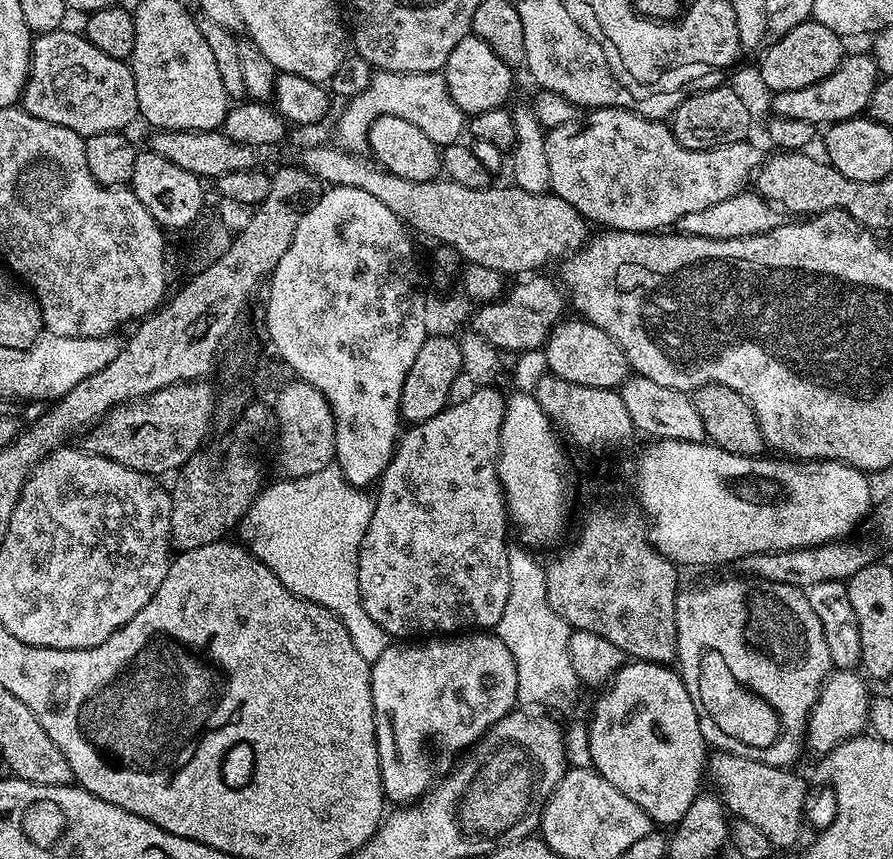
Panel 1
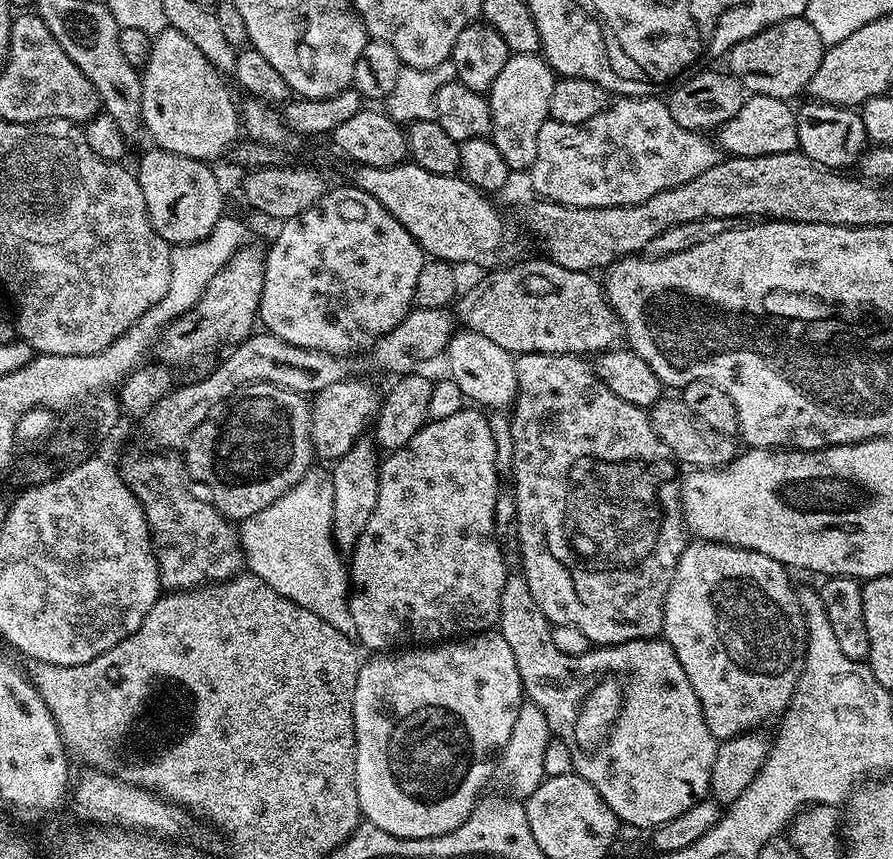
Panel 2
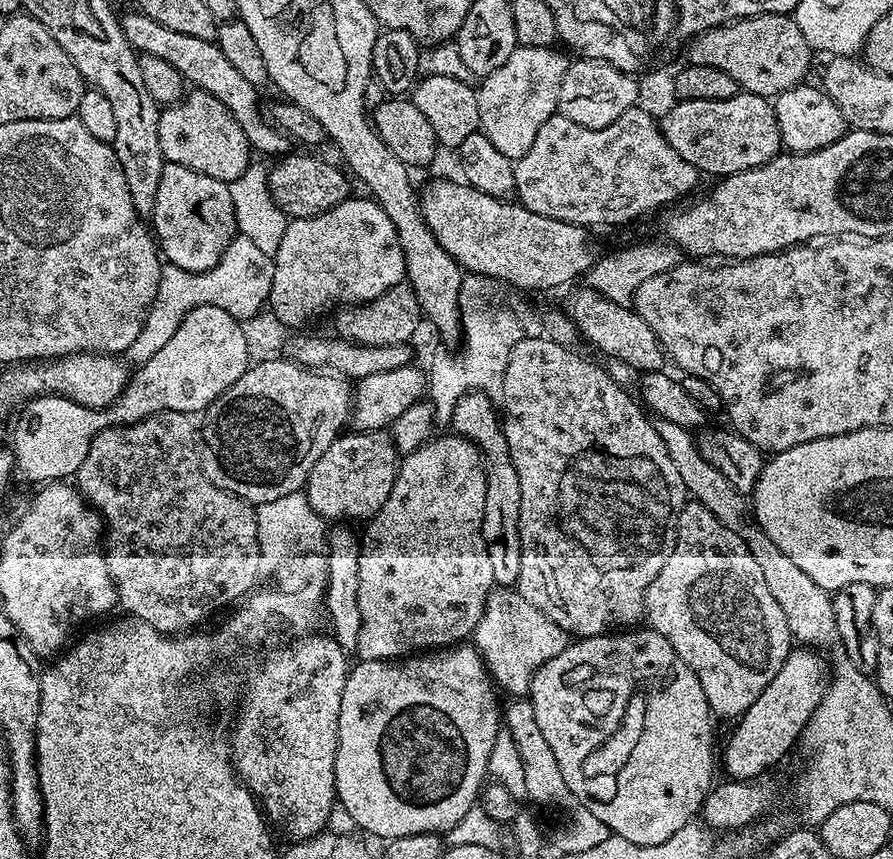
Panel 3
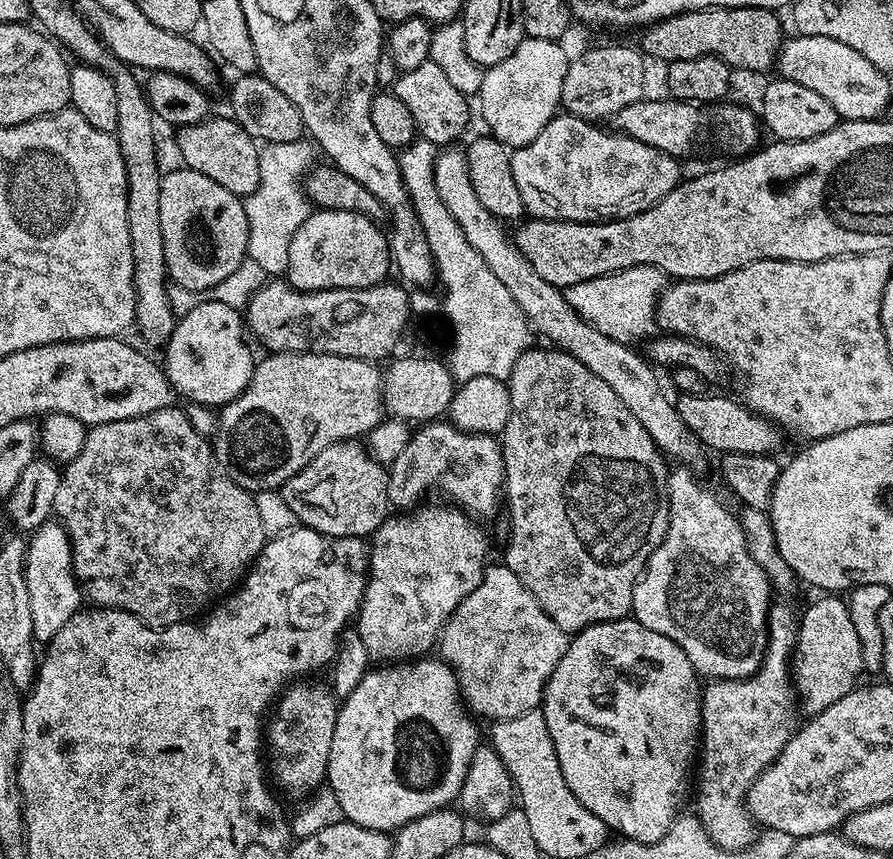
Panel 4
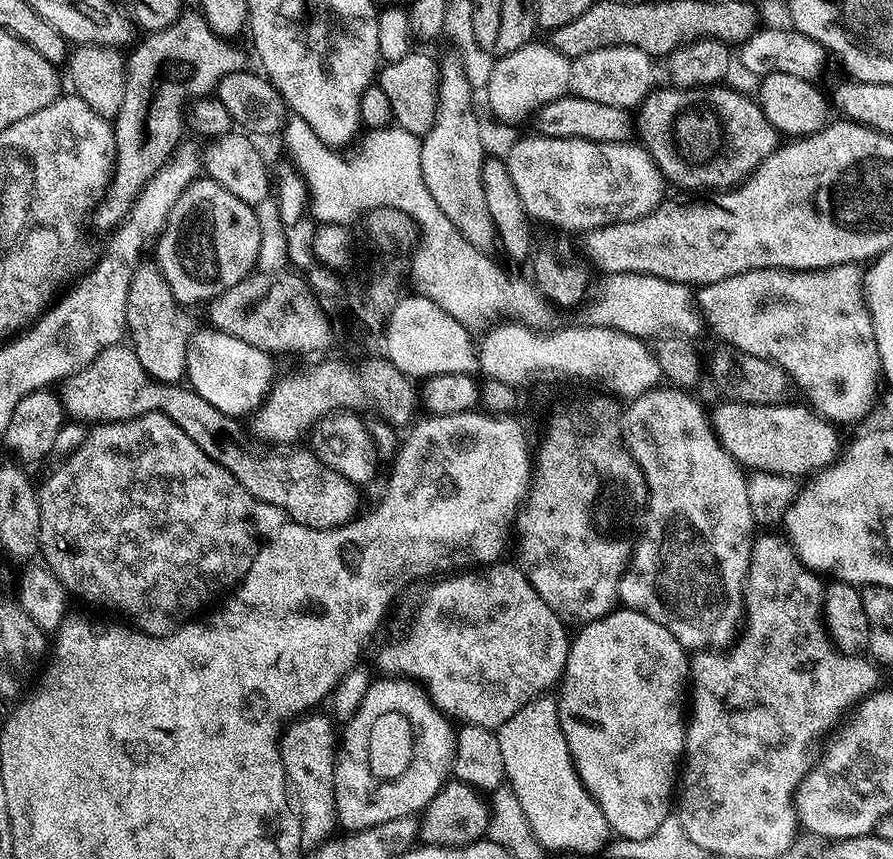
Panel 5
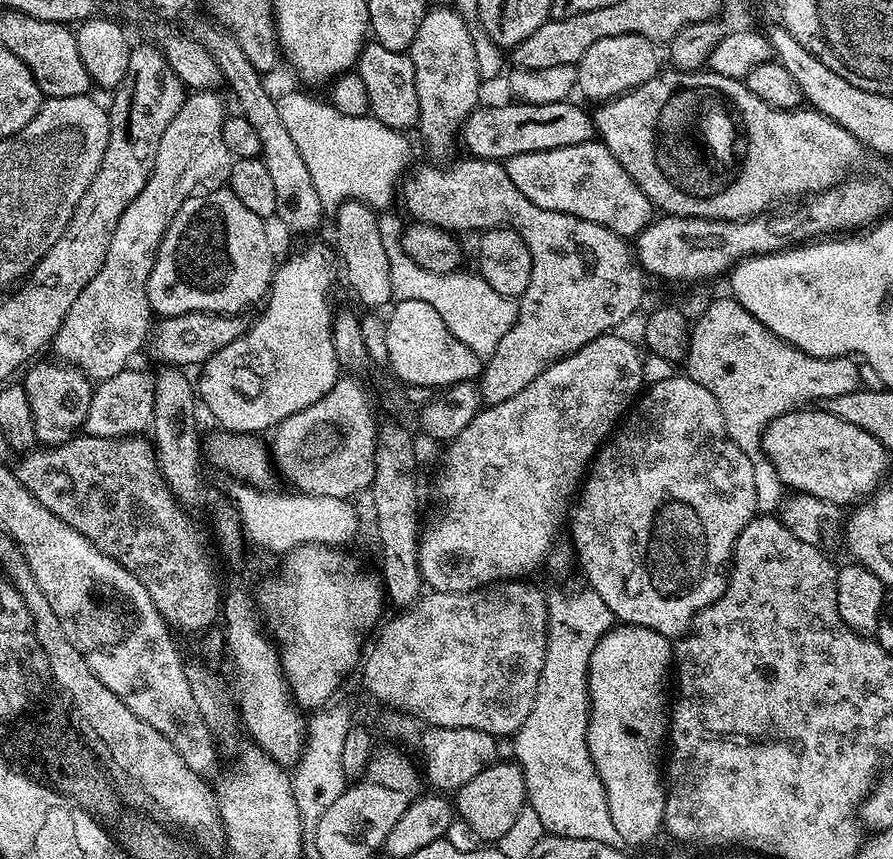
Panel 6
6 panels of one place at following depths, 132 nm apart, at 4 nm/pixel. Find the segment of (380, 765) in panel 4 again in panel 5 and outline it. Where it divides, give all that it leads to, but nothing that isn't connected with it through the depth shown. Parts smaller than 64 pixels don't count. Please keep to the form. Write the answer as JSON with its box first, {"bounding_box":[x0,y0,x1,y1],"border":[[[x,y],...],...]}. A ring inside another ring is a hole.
{"bounding_box":[336,678,454,834],"border":[[[396,678],[378,680],[369,684],[365,700],[352,720],[343,727],[342,743],[336,753],[336,822],[348,834],[364,832],[382,822],[390,822],[390,818],[423,813],[434,794],[438,794],[438,790],[448,783],[453,771],[454,728],[451,728],[453,725],[444,714],[411,683]],[[388,708],[400,708],[400,712],[408,712],[408,716],[412,716],[412,724],[416,724],[416,736],[420,736],[420,748],[416,748],[420,756],[416,756],[416,772],[408,772],[408,776],[404,776],[400,784],[392,784],[392,788],[380,788],[380,792],[372,792],[372,780],[368,780],[368,764],[364,764],[364,728],[372,724],[372,716],[376,716],[376,712],[388,712]]]}

